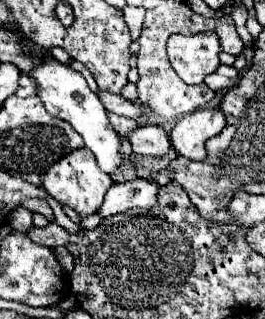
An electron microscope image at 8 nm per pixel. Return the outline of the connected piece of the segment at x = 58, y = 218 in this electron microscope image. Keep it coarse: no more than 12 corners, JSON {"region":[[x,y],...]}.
{"region":[[50,195],[45,200],[53,210],[55,221],[69,233],[81,228],[62,211],[61,204]]}

